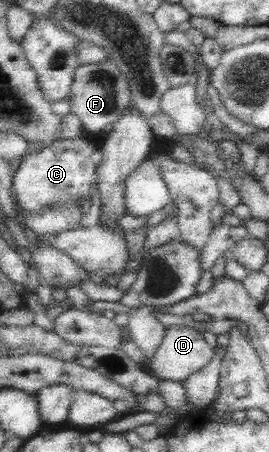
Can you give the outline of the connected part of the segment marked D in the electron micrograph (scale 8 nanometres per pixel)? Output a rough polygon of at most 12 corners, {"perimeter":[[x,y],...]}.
{"perimeter":[[203,321],[173,322],[141,368],[183,380],[215,355]]}

